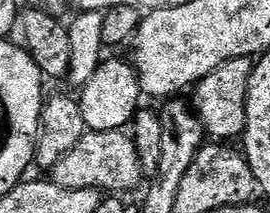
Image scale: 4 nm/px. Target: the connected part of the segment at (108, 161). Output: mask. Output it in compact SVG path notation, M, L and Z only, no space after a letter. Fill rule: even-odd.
M88 130L82 140L64 156L50 172L50 180L58 188L67 190L98 190L101 192L124 192L142 182L144 173L138 160L136 145L131 133L124 130L94 132ZM108 190L108 191L107 191Z

